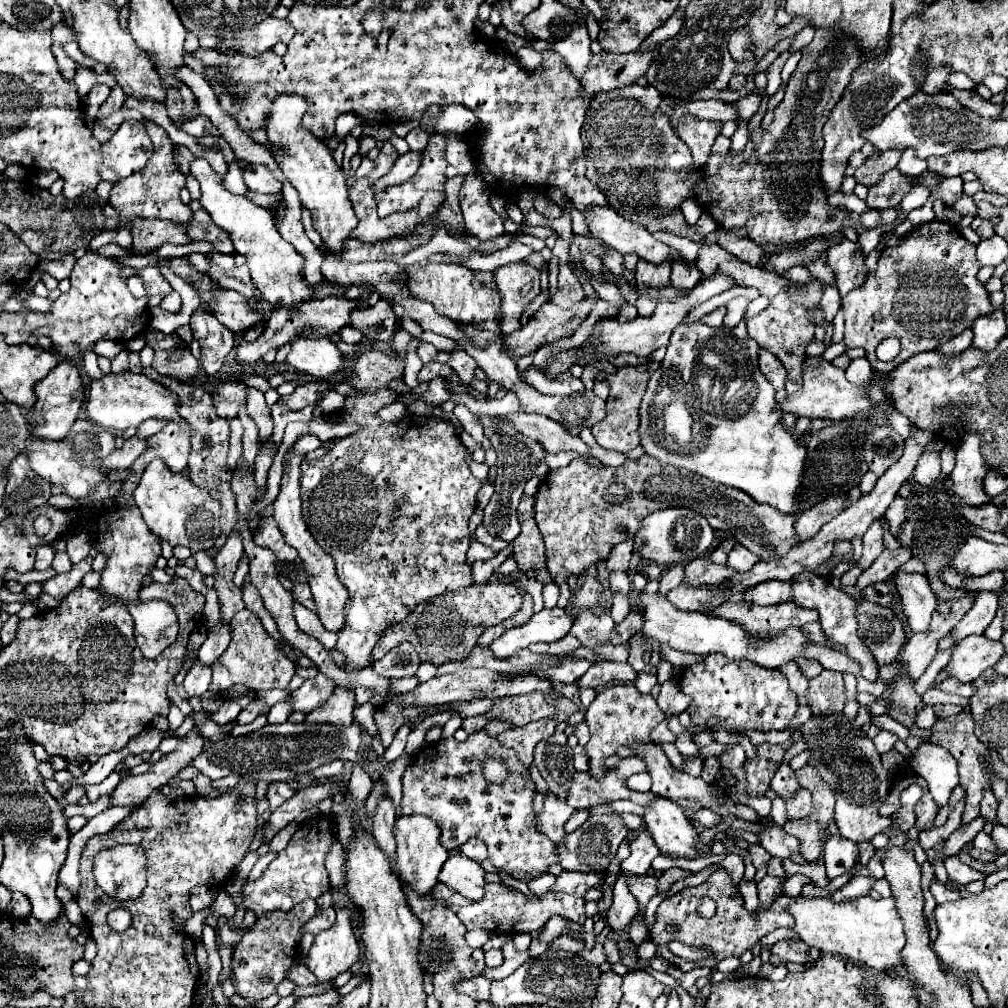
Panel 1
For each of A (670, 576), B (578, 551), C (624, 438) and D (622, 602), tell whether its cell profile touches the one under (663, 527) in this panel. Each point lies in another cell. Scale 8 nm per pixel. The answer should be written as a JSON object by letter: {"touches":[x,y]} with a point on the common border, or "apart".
{"A":{"touches":[673,563]},"B":{"touches":[675,507]},"C":"apart","D":"apart"}

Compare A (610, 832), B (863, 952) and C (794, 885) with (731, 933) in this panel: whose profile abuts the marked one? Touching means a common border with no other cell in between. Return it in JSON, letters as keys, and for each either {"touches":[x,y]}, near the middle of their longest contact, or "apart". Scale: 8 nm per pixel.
{"A":"apart","B":{"touches":[792,914]},"C":{"touches":[789,896]}}

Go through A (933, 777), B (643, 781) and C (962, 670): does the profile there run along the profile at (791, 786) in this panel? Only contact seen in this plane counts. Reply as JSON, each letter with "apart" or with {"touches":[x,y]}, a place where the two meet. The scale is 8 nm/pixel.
{"A":"apart","B":"apart","C":"apart"}

